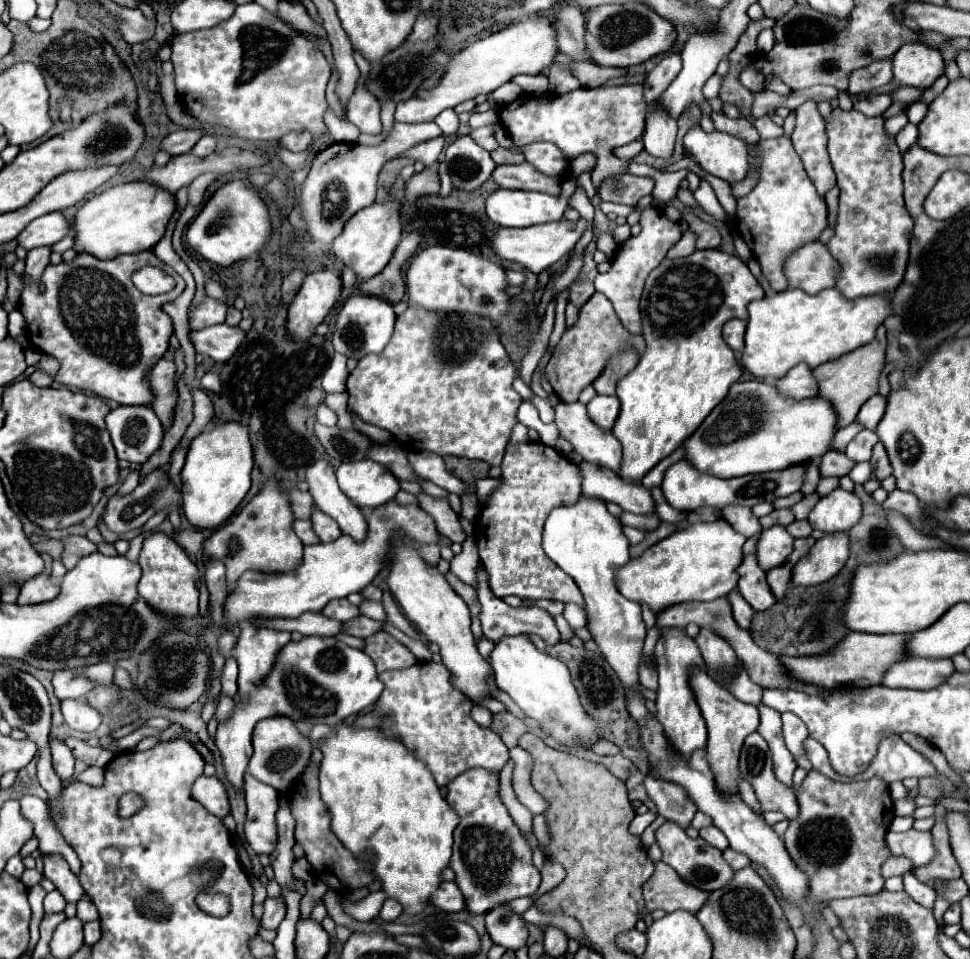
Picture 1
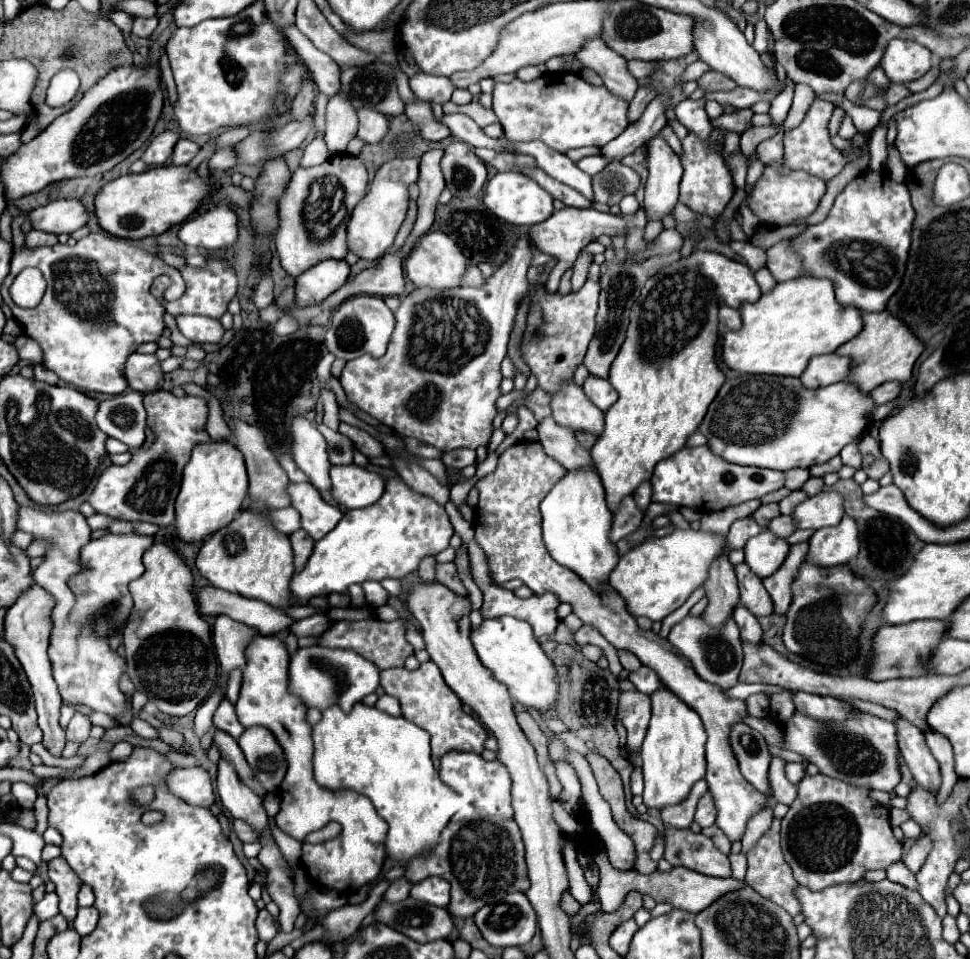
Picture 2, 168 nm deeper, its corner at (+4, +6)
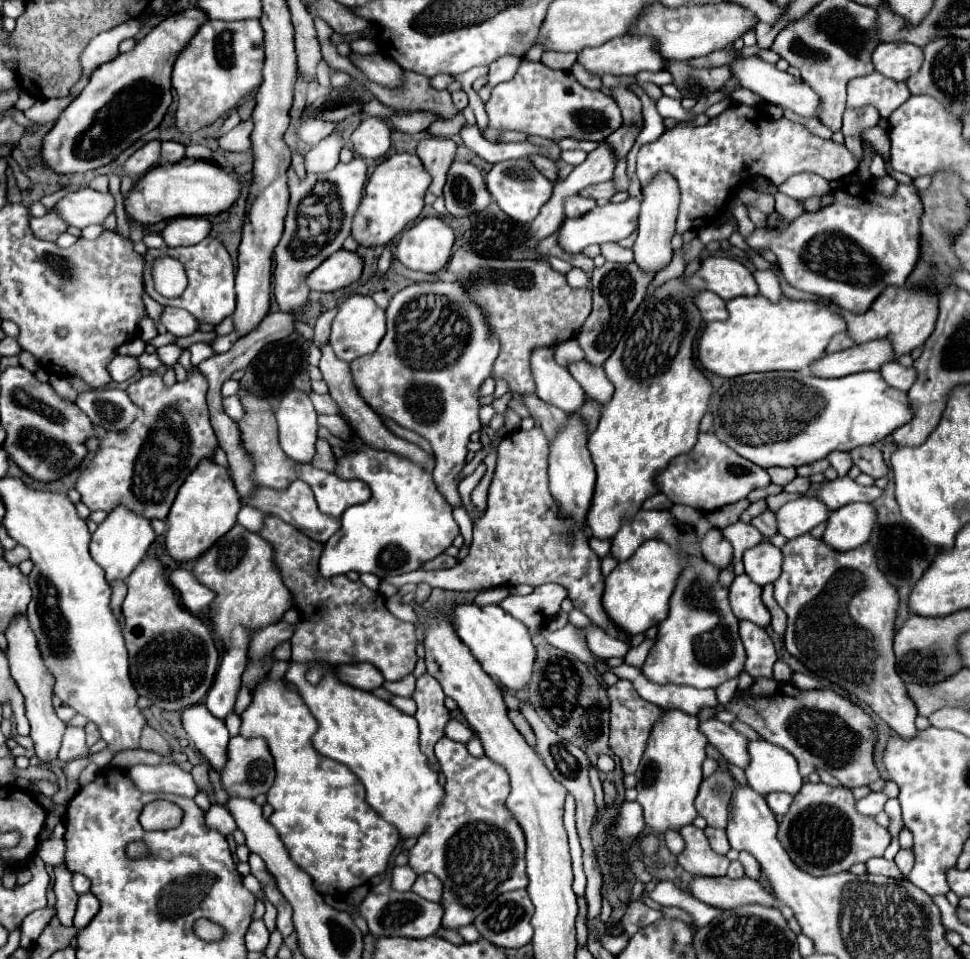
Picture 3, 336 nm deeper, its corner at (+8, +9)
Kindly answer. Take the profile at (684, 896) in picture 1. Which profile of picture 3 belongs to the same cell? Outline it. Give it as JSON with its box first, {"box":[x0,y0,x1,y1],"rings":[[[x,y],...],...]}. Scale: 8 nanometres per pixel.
{"box":[689,877,777,909],"rings":[[[693,877],[689,881],[689,893],[699,899],[705,905],[717,907],[717,909],[735,909],[737,905],[749,905],[749,903],[761,903],[761,905],[777,905],[771,893],[767,893],[759,881],[741,877],[741,879],[729,879],[729,877]]]}

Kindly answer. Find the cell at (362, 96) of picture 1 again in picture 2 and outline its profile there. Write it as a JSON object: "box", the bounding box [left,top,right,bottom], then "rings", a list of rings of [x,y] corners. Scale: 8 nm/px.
{"box":[357,108,389,144],"rings":[[[369,108],[359,110],[359,132],[357,136],[365,144],[379,144],[389,130],[387,116],[379,112],[369,112]]]}

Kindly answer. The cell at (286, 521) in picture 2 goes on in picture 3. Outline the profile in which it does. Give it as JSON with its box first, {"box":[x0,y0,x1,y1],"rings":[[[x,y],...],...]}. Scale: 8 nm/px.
{"box":[237,505,267,533],"rings":[[[243,505],[239,515],[237,515],[237,523],[241,523],[245,529],[259,533],[263,529],[263,521],[265,521],[267,513],[261,513],[259,509],[253,509],[251,505]]]}

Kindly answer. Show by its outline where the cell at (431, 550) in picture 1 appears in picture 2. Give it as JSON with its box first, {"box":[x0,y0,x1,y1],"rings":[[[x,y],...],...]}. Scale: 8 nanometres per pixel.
{"box":[419,558,435,582],"rings":[[[425,558],[423,562],[421,562],[421,566],[419,566],[419,576],[421,576],[421,580],[423,582],[433,582],[435,580],[435,558]]]}

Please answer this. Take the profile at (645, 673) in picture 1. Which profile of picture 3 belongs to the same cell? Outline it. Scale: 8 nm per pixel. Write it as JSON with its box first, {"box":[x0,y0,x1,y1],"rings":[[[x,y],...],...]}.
{"box":[585,625,629,659],"rings":[[[591,625],[589,629],[585,629],[587,633],[587,643],[593,655],[597,655],[599,659],[607,659],[607,657],[625,657],[625,653],[629,651],[629,643],[609,637],[603,629],[599,629],[597,625]]]}

